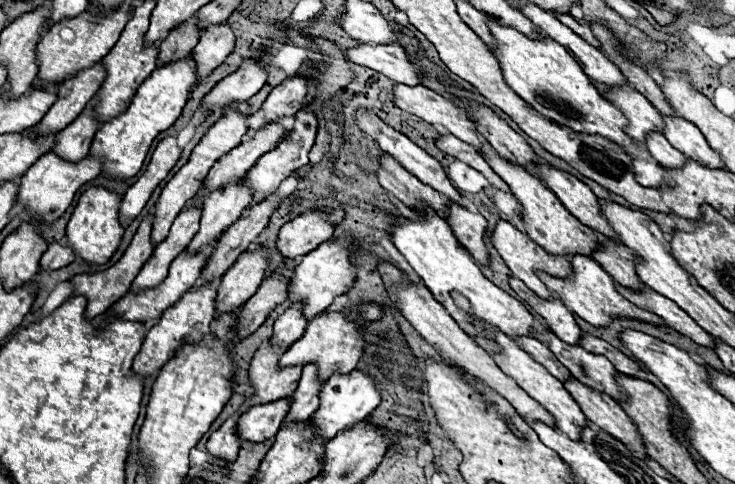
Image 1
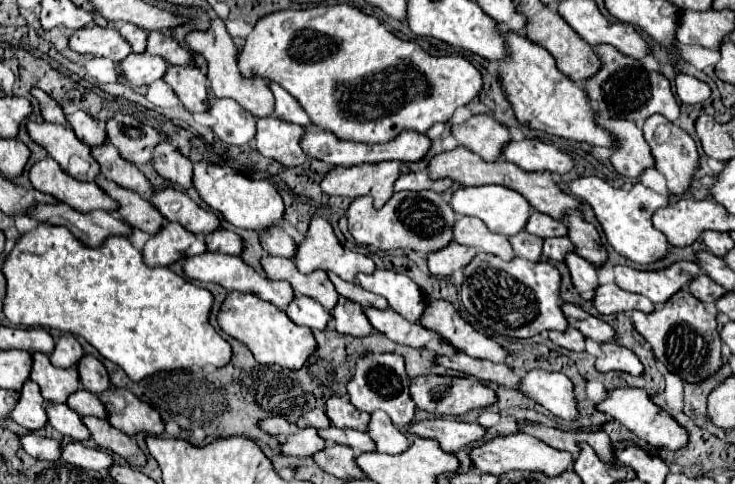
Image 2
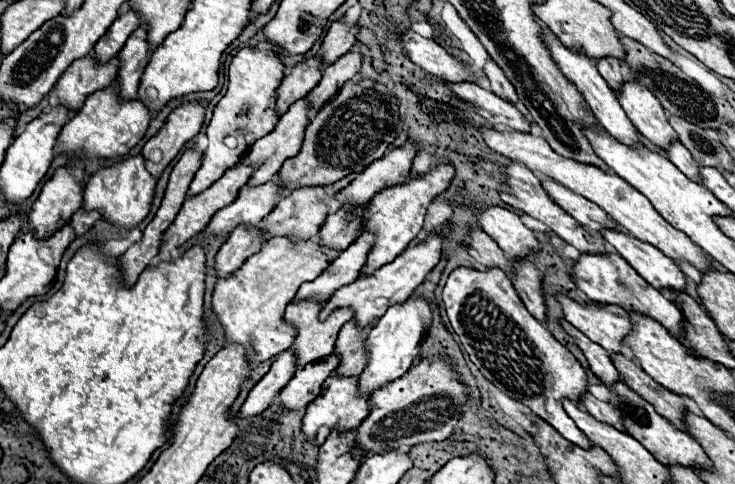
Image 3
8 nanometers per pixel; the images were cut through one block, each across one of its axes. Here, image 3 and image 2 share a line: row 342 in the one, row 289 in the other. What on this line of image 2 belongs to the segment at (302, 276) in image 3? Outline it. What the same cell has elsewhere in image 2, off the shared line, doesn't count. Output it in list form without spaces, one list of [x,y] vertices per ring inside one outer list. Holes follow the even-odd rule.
[[[204,252],[198,256],[190,256],[190,258],[182,258],[180,260],[182,270],[188,278],[192,280],[200,280],[200,282],[216,282],[220,286],[224,286],[226,290],[240,290],[240,292],[250,292],[256,294],[268,302],[272,302],[278,308],[286,308],[288,302],[294,298],[294,290],[288,282],[274,282],[268,280],[264,276],[260,276],[252,266],[248,266],[240,256],[226,256],[220,252]]]

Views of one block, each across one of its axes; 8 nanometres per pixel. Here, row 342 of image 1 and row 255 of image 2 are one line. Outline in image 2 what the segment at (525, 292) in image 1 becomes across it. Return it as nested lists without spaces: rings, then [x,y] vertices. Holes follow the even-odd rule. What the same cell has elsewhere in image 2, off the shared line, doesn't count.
[[[568,254],[566,256],[566,266],[568,266],[570,274],[572,274],[574,288],[580,292],[580,296],[584,300],[592,300],[594,290],[598,288],[596,268],[592,264],[588,264],[584,258],[580,258],[578,254]]]

